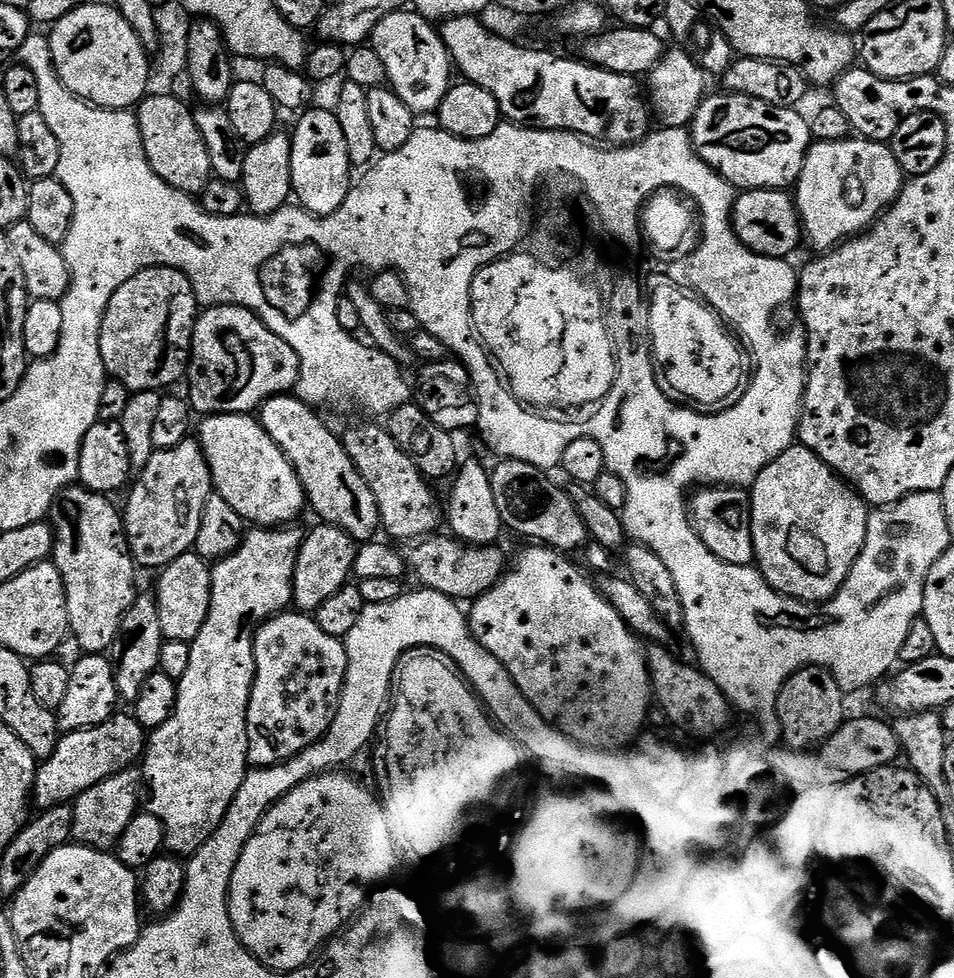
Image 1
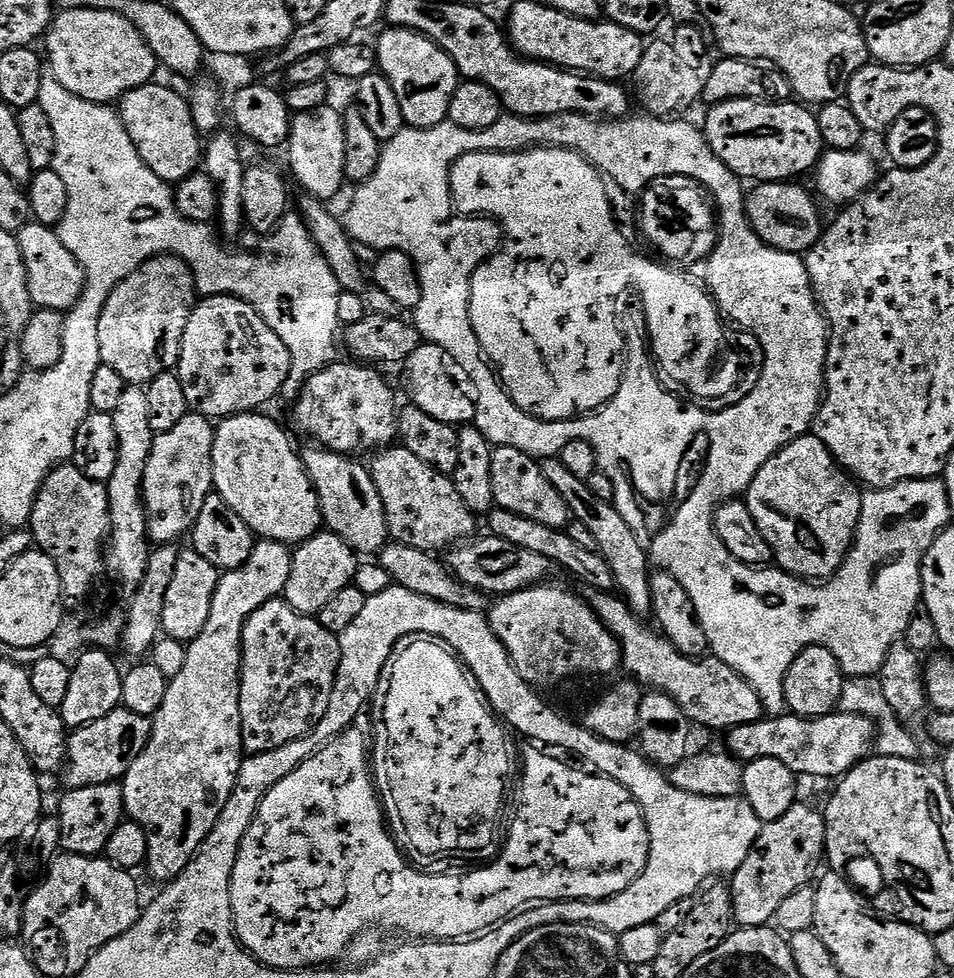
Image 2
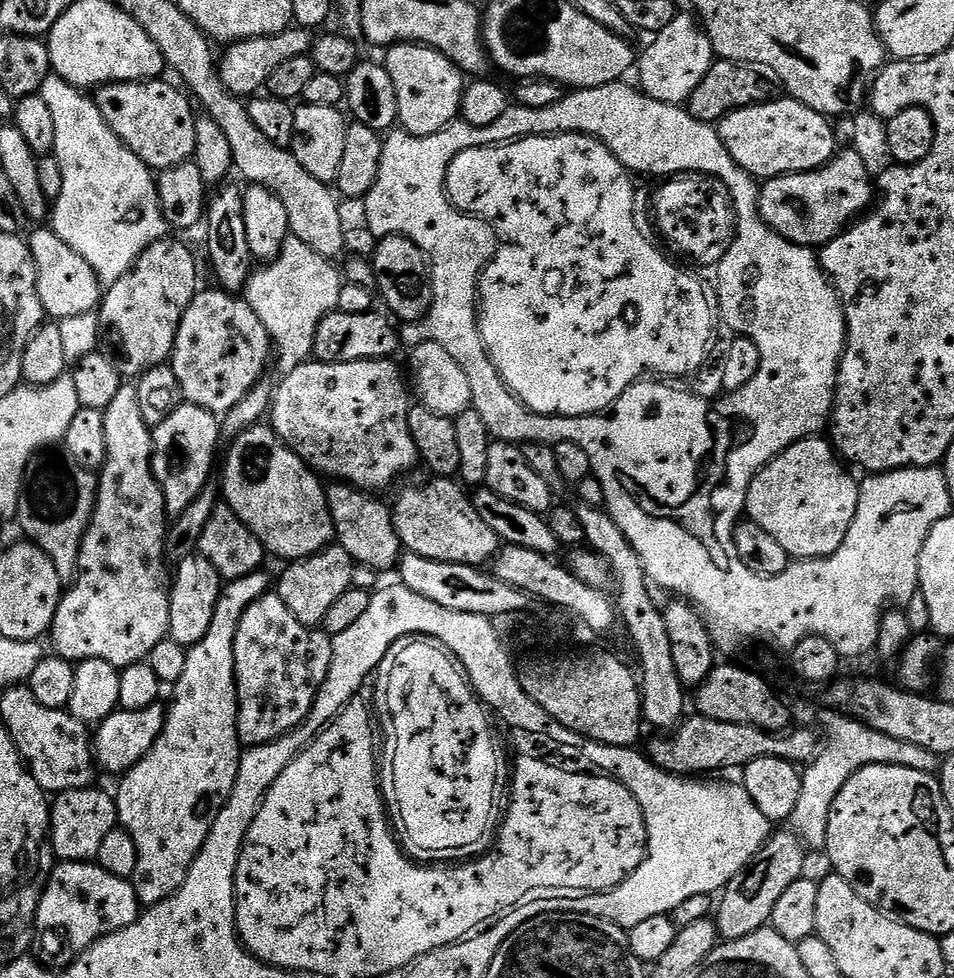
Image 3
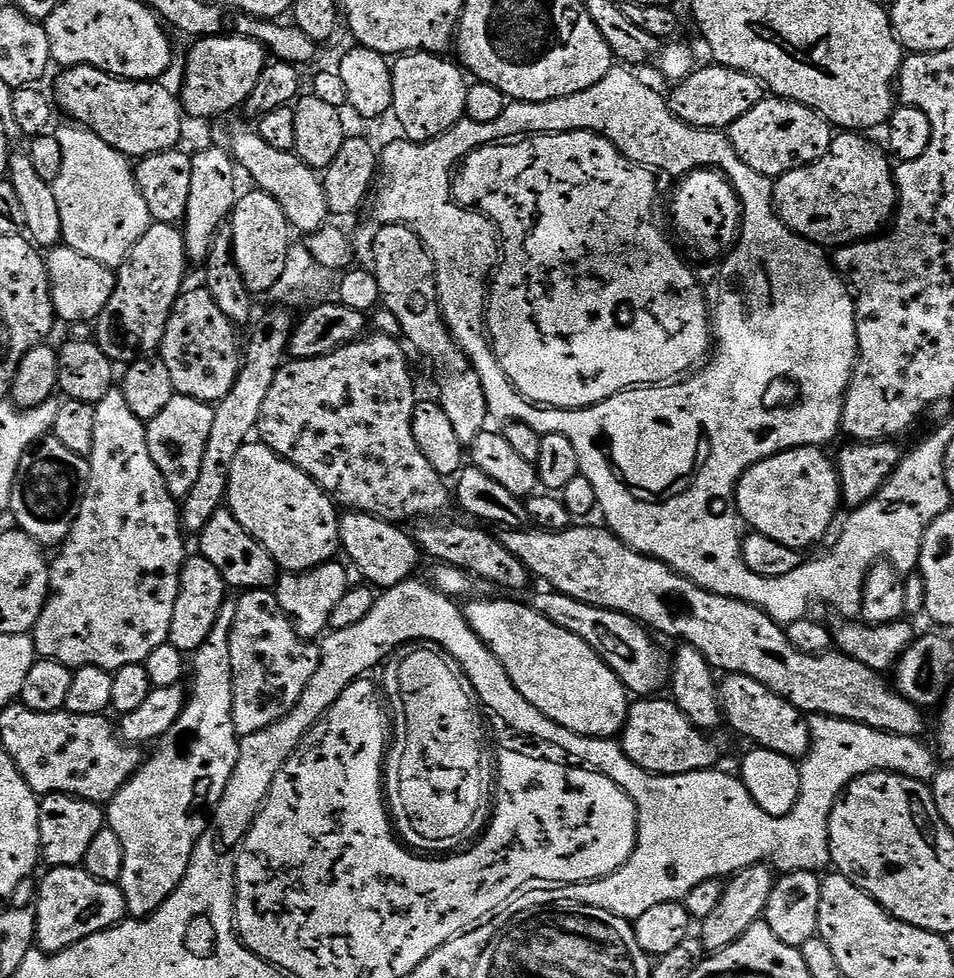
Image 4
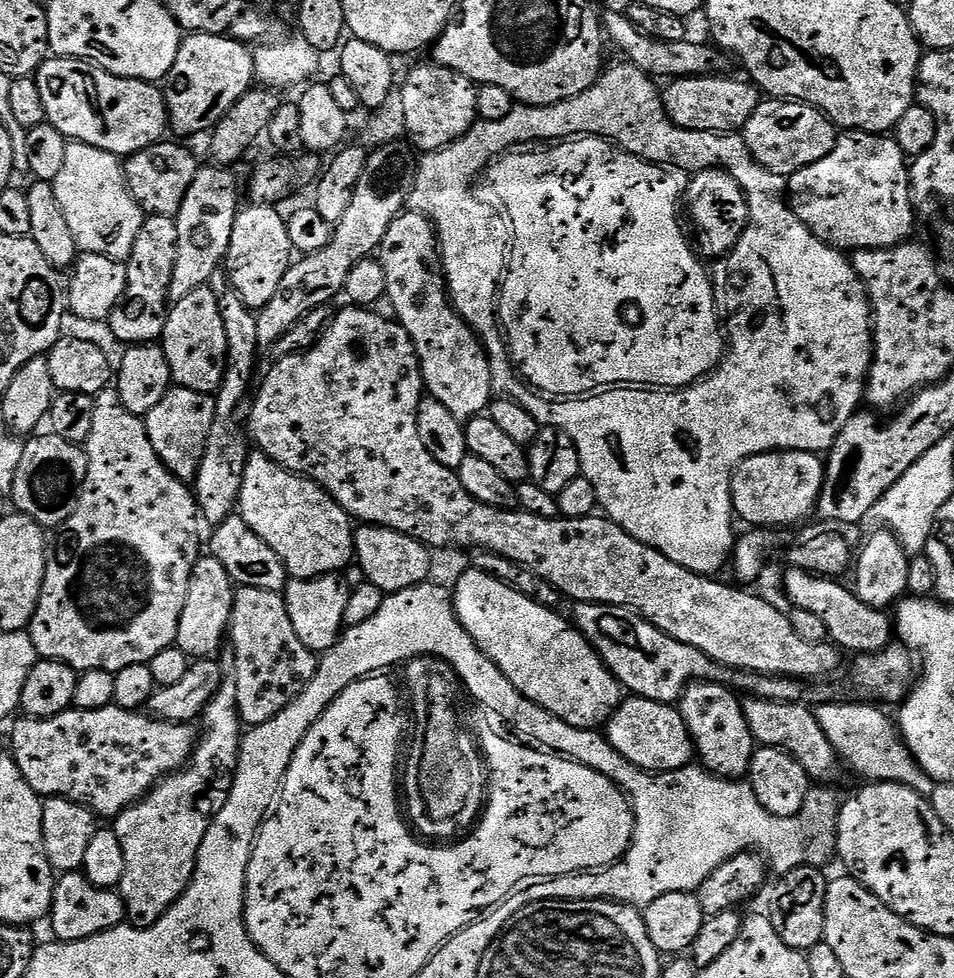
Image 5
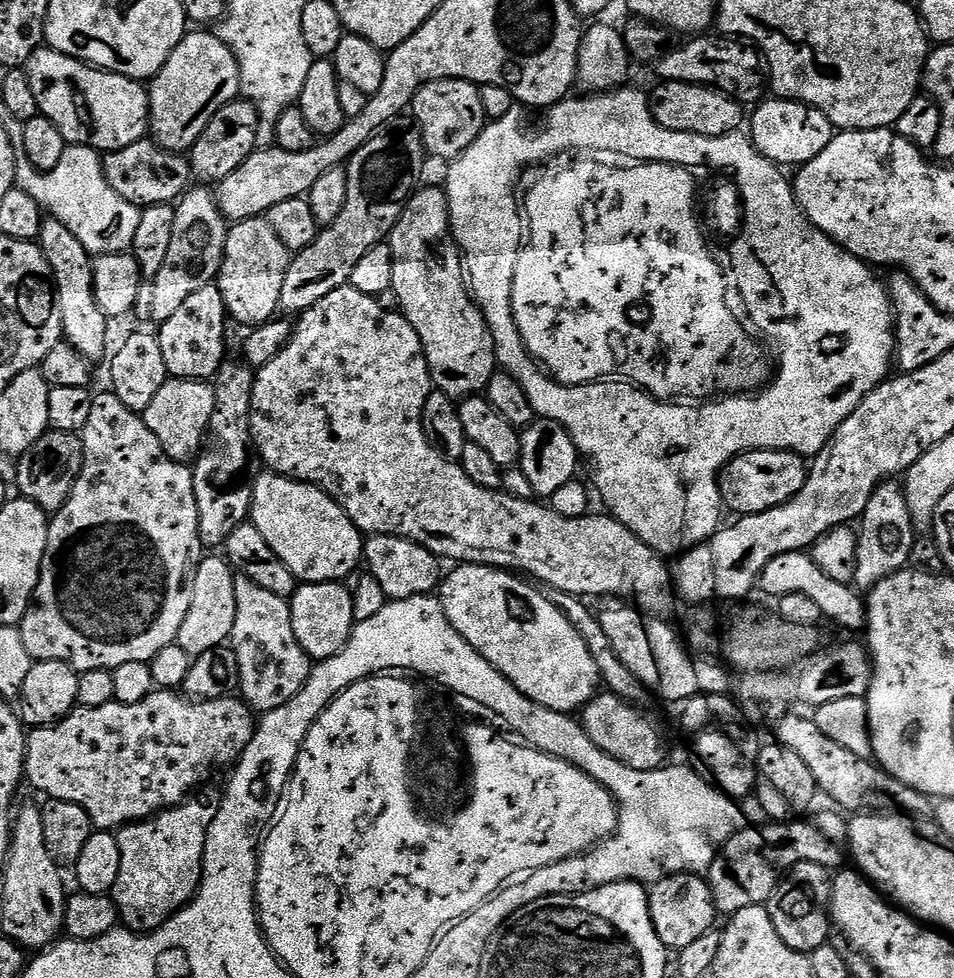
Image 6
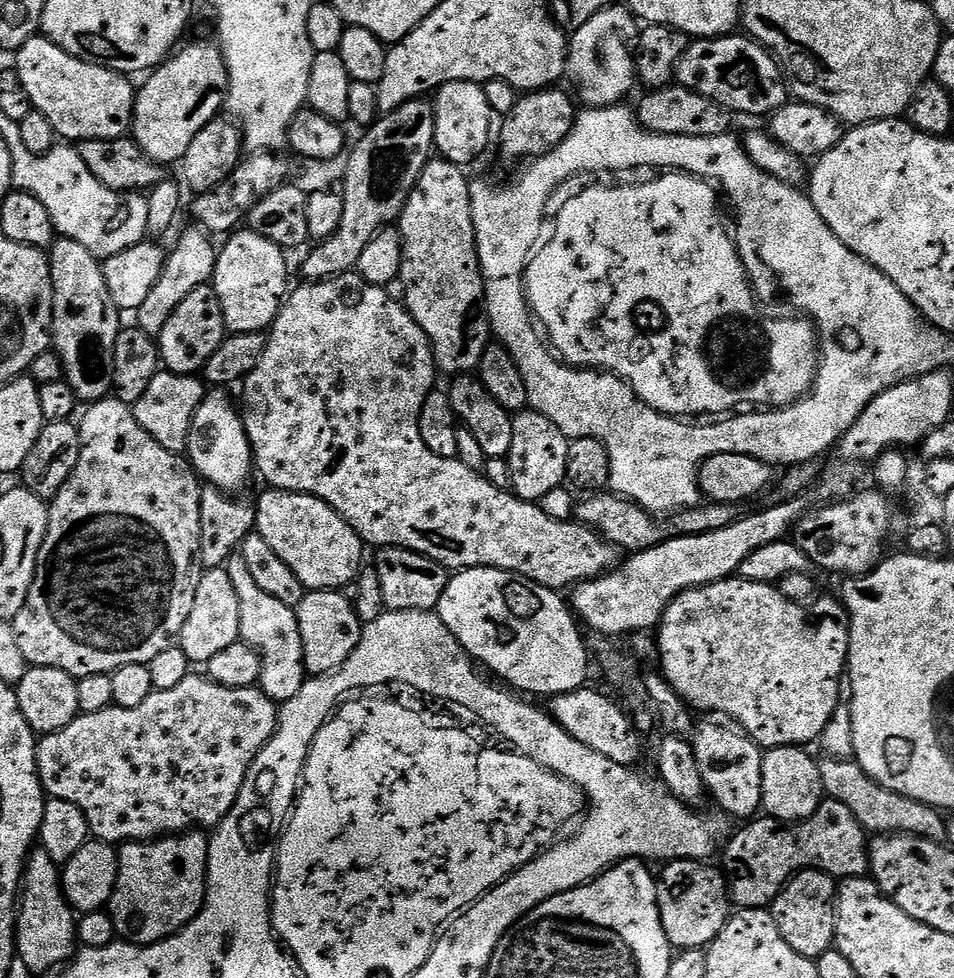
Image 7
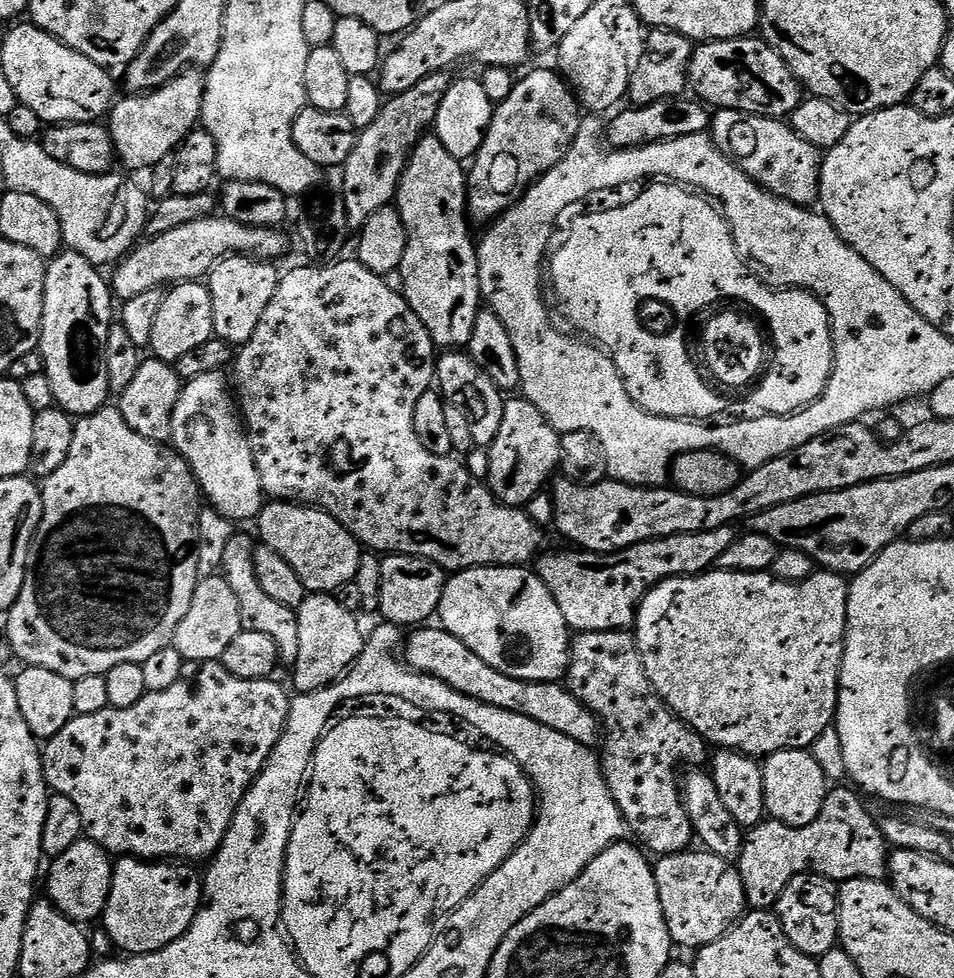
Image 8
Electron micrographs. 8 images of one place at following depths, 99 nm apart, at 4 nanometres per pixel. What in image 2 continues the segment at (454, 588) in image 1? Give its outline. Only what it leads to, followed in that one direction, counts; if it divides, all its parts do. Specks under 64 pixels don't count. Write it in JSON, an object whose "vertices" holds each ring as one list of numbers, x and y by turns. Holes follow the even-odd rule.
{"vertices":[[491,534,482,536,461,542,446,552,449,570,462,582,466,582,466,586,477,588,489,597,499,598,545,583,551,577,548,575,554,572,550,558,542,558,542,554,537,554,534,550,525,550,523,546,514,546,514,542,506,542,506,538,498,538]]}

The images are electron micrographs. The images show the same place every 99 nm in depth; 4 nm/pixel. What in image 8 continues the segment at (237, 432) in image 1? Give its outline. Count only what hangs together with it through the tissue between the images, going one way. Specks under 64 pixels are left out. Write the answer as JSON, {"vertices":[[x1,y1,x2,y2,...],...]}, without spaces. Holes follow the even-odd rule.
{"vertices":[[268,502,260,512,259,524,259,539,270,546,270,550,278,550,278,554,294,566,294,574,302,578,309,593,335,594,340,587,355,581,362,545,323,508,295,502]]}

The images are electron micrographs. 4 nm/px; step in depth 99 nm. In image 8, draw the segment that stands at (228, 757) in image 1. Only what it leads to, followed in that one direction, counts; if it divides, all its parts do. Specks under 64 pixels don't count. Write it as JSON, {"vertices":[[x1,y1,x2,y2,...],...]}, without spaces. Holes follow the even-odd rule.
{"vertices":[[121,856,112,866,112,885,108,901,104,907,102,927,108,931,113,945,120,948,121,953,128,956,149,956,151,952,162,950,170,946,194,922,194,918,200,913,204,899,204,885,201,873,195,872,193,865,188,862,153,862,151,860,139,860,136,856]]}

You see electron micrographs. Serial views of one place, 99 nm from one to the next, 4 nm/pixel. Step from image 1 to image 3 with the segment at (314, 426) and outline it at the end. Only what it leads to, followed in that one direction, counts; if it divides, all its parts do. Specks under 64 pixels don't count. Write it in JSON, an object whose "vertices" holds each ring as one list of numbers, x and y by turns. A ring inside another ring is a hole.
{"vertices":[[336,482,331,487,327,489,328,508,332,512,339,547,344,548,357,565,373,568,379,574,385,574,391,568,393,571,399,565,402,545,394,530,391,507,380,501,383,499,373,498,351,484]]}

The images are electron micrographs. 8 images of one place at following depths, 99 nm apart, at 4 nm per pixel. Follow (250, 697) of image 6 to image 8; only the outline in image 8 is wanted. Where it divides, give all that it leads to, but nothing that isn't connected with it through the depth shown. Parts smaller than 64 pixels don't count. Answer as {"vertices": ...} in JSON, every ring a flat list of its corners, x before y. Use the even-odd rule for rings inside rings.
{"vertices":[[234,534,226,546,226,554,222,565,222,575,226,582,230,582,230,590,238,598,238,610,242,614,242,629,245,632,267,634,274,638,280,650,281,661,291,666,298,658,298,618,293,609,282,606,282,602,274,602,266,590,262,590,258,582,258,574,254,574,254,554,256,544,248,536]]}

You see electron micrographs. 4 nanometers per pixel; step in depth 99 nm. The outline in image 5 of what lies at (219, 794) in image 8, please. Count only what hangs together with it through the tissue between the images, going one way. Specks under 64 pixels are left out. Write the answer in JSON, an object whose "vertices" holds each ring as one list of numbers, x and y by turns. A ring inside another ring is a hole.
{"vertices":[[115,706,102,710,73,707,45,720,20,718,16,722,12,728,10,755,16,761,18,770,22,770,22,778,30,782,32,789,41,798,61,796,73,800,100,818,115,818,144,799,165,776,185,767,198,747,198,732,192,729,191,723,171,724,169,720,158,720,151,714,131,712]]}

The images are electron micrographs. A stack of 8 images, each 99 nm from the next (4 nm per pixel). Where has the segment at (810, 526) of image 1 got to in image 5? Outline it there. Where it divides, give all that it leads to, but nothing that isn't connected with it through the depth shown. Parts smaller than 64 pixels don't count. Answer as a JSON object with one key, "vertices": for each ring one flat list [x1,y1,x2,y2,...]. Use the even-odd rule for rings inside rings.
{"vertices":[[767,452,746,458,732,475,732,511,756,530,781,530,813,515,824,485,825,461,815,452]]}

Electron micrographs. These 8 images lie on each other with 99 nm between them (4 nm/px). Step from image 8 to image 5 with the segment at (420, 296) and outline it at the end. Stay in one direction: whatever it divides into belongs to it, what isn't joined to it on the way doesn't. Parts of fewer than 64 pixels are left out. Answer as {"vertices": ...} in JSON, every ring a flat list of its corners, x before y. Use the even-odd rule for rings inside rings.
{"vertices":[[411,210,401,212,390,226,390,230,386,230,386,238,382,238,378,259,380,265,386,270,387,294,390,295,397,310,396,320,406,330,406,334,410,334,414,342,414,350,416,357,420,360,420,373,424,379,427,395,431,399,442,402,442,406,446,406,446,410,450,410,450,414,454,414,454,418,462,422,485,415,488,405,494,399,488,352,472,327,452,307,448,285,444,278,440,242,431,220,420,212]]}

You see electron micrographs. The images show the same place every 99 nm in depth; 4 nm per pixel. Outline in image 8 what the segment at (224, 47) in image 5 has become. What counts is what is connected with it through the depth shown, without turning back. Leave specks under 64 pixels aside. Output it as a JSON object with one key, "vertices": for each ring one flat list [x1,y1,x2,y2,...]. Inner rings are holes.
{"vertices":[[189,70,153,92,128,94,125,100,124,97,117,99,110,113,110,131,119,163,140,172,143,168,155,168,158,162,173,155,193,128,201,123,205,81,203,71]]}

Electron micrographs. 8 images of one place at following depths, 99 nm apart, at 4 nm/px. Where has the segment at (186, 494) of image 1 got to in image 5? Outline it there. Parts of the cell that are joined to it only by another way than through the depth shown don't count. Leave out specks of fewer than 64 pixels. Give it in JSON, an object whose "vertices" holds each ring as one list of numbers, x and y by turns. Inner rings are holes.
{"vertices":[[175,386,169,388,166,398,162,398,162,402,158,402,148,416,143,417,144,429,158,458,162,458,164,465,185,482,195,481,206,450,210,426,215,420,216,401,209,393]]}

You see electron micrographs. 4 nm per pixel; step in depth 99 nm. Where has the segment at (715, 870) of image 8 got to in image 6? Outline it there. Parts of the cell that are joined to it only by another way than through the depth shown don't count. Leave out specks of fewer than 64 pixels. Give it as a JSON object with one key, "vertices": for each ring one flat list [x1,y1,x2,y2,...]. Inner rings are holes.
{"vertices":[[679,872,657,880,651,885,648,893,648,905,654,930,658,938,662,938,664,947,669,950,679,950,690,946,690,942,702,938,702,934,713,931,715,924,712,923,718,919,707,879,703,875,691,872]]}

